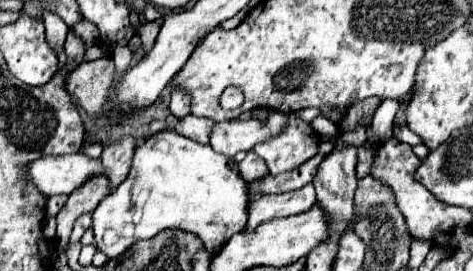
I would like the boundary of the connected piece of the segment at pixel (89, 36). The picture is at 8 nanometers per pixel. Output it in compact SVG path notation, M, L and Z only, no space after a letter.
M81 20L81 22L75 26L75 34L85 40L87 48L93 46L95 40L99 40L99 30L97 30L97 26L95 26L93 22L89 22L89 20Z

